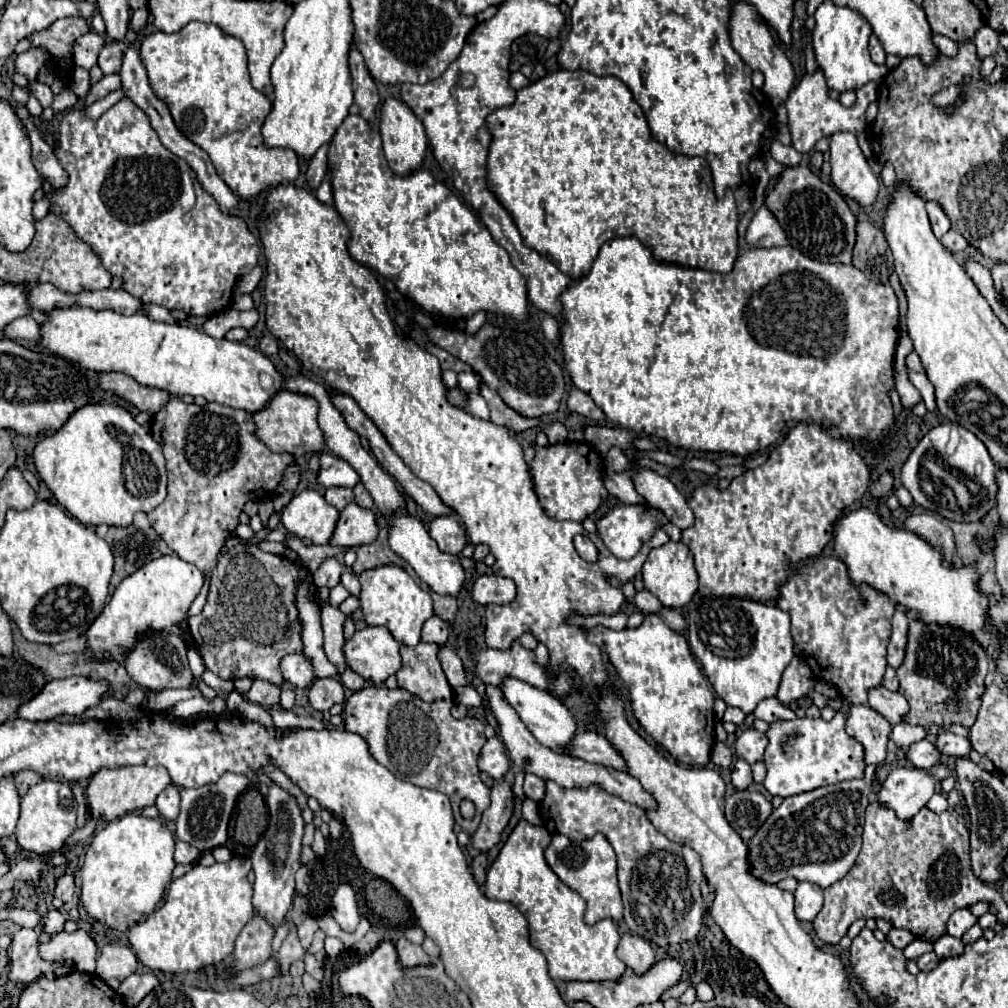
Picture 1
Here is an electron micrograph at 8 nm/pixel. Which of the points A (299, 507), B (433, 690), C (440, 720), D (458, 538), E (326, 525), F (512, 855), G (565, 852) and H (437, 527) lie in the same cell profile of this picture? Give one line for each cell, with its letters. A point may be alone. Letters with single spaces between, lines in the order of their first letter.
A E
B
C
D H
F
G

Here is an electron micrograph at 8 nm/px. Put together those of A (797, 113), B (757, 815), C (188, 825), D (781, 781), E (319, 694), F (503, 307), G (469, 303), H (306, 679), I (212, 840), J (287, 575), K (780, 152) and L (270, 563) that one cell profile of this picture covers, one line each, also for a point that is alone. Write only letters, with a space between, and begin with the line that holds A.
A
B
C I
D
E
F G
H
J L
K

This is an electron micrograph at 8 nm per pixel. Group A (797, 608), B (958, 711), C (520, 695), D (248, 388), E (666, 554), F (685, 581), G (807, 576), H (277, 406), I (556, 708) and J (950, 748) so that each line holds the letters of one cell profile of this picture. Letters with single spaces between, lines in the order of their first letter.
A G
B
C I
D
E F
H
J

